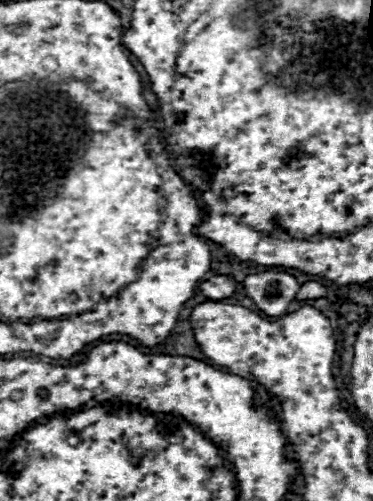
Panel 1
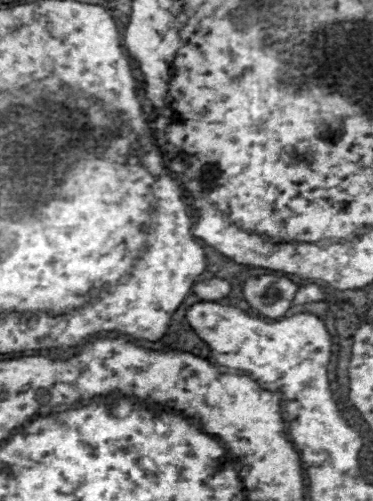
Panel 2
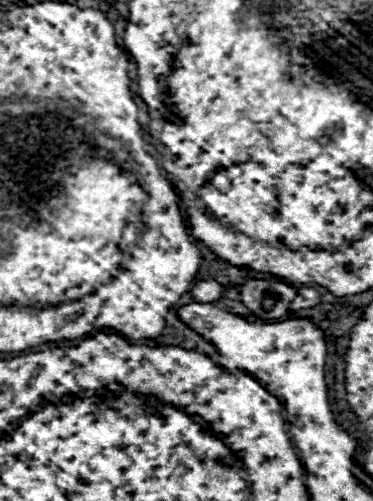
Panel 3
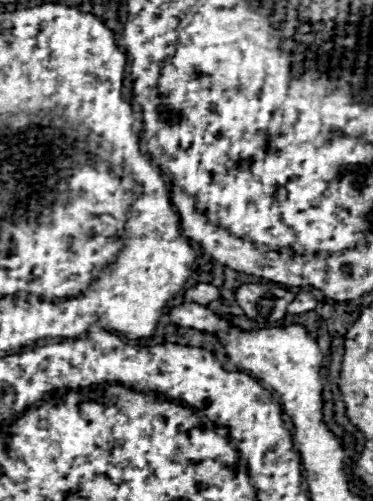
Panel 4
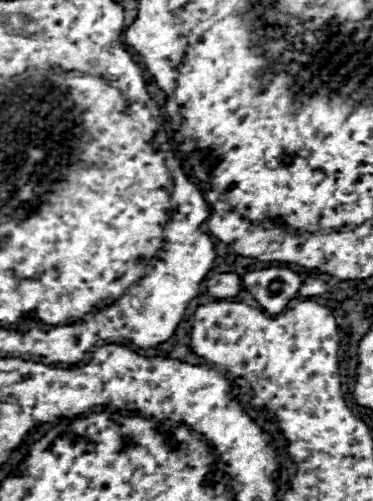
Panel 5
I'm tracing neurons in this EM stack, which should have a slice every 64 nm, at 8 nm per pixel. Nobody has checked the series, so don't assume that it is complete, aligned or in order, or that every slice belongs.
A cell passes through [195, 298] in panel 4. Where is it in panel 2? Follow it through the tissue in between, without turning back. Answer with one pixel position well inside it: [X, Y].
[212, 290]

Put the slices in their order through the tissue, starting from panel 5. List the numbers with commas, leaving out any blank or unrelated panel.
5, 1, 2, 3, 4

